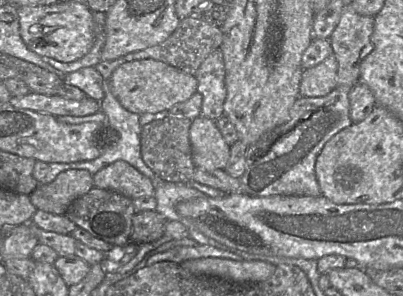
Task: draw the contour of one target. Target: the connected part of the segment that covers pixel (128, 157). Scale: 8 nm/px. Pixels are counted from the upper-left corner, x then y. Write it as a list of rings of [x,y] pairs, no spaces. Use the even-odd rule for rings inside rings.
[[[103,80],[102,90],[104,92],[104,97],[101,100],[101,111],[104,114],[91,114],[86,116],[60,116],[57,117],[58,120],[69,123],[69,124],[81,124],[86,122],[97,122],[99,124],[105,124],[105,127],[110,127],[111,129],[117,132],[117,140],[115,142],[110,142],[103,147],[103,151],[99,155],[98,158],[90,161],[82,161],[82,162],[72,162],[72,163],[51,163],[49,164],[49,170],[47,175],[39,182],[39,184],[48,184],[52,182],[59,173],[69,170],[69,169],[84,169],[89,171],[92,175],[94,175],[97,171],[102,169],[103,167],[117,161],[124,160],[135,167],[142,174],[147,176],[153,182],[155,189],[159,185],[159,182],[164,181],[162,178],[157,176],[143,161],[141,156],[141,128],[139,122],[140,115],[136,113],[132,113],[126,110],[114,97],[111,92],[111,86],[109,80]]]

